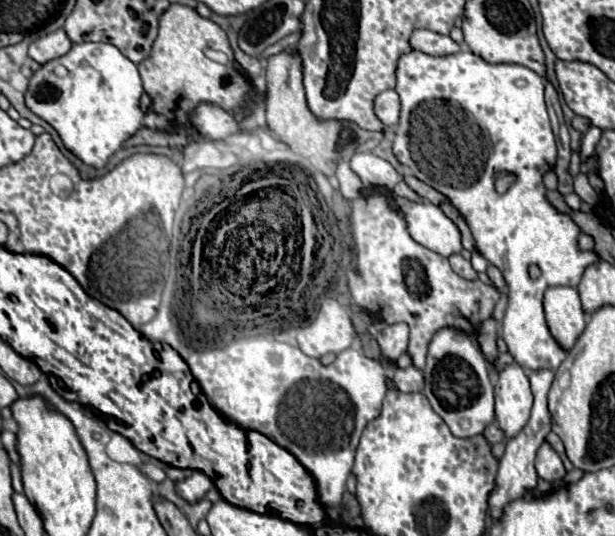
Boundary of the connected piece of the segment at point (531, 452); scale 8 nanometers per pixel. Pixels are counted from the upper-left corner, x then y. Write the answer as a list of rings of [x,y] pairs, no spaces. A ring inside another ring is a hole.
[[[541,369],[541,371],[527,371],[529,375],[529,381],[531,381],[531,391],[533,391],[533,397],[535,397],[535,403],[533,403],[533,411],[531,411],[531,419],[529,423],[523,427],[523,431],[513,437],[509,443],[507,443],[507,449],[505,449],[505,455],[501,457],[499,461],[499,471],[497,471],[497,479],[495,479],[495,487],[493,491],[489,493],[487,497],[487,509],[489,509],[489,515],[491,519],[501,519],[503,515],[503,509],[515,501],[515,499],[521,499],[525,493],[533,491],[537,487],[537,471],[533,467],[533,461],[535,461],[535,453],[539,449],[539,445],[545,441],[547,433],[551,431],[551,419],[549,419],[549,411],[547,411],[547,393],[549,393],[549,387],[553,383],[553,371],[549,369]]]

